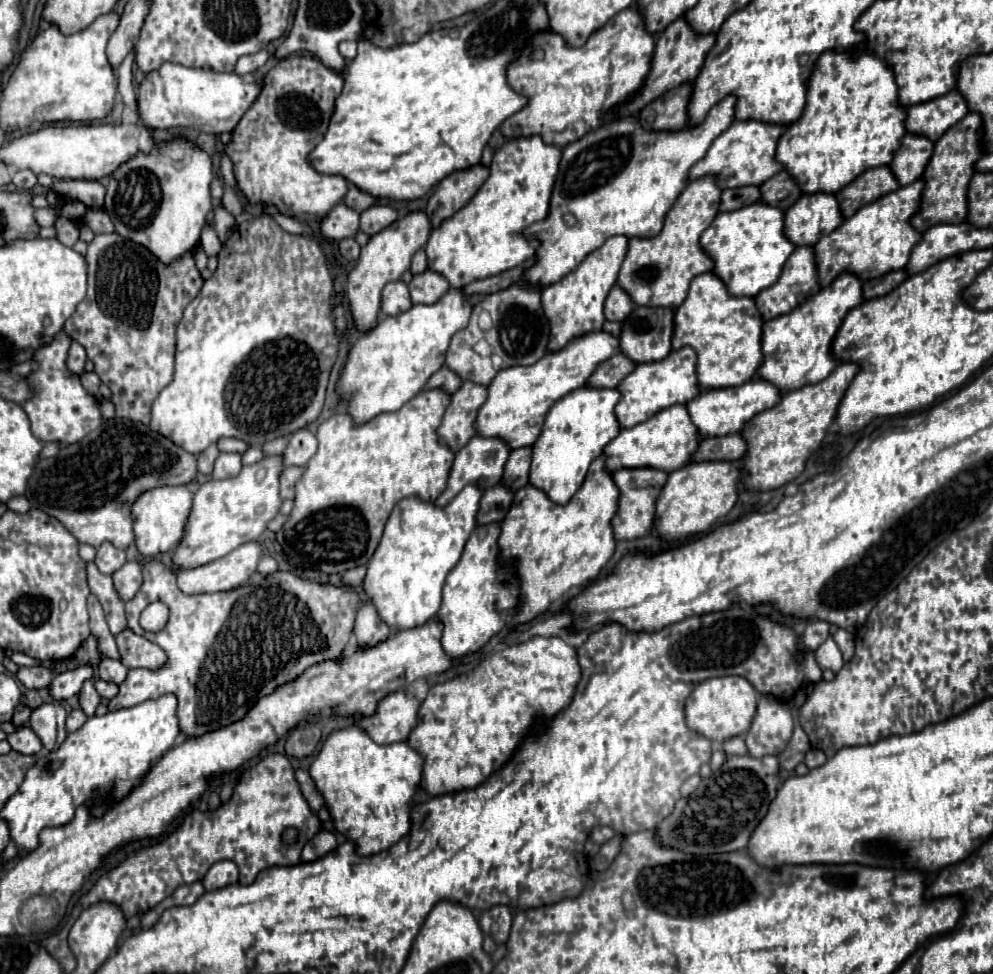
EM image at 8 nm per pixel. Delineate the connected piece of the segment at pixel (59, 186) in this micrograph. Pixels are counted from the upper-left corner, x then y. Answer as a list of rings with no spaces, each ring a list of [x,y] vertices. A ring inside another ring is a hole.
[[[56,181],[54,189],[62,197],[74,197],[88,205],[92,211],[104,207],[104,185],[100,181]]]

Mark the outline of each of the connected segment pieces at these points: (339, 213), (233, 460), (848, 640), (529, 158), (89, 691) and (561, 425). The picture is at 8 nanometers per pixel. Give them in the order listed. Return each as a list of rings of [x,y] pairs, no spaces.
[[[340,203],[336,205],[336,209],[332,209],[332,213],[328,213],[328,217],[324,217],[324,221],[320,223],[320,229],[322,229],[322,235],[330,241],[356,237],[356,233],[360,231],[360,213]]]
[[[220,453],[220,457],[216,459],[212,477],[214,479],[230,479],[230,477],[236,477],[240,473],[240,469],[242,469],[242,463],[240,463],[238,453]]]
[[[838,629],[834,633],[834,641],[838,643],[838,647],[842,649],[844,653],[844,661],[848,661],[852,657],[852,649],[854,649],[854,635],[848,633],[846,629]]]
[[[538,135],[508,139],[492,157],[490,177],[478,189],[474,199],[432,231],[426,243],[428,269],[448,277],[452,287],[464,287],[518,267],[534,257],[540,241],[528,241],[524,229],[542,221],[550,213],[550,195],[558,175],[562,149],[546,145]]]
[[[92,679],[92,681],[86,681],[86,683],[84,683],[84,689],[80,691],[80,709],[82,709],[88,717],[92,717],[98,705],[100,705],[100,695],[98,695],[96,689],[94,689],[94,679]]]
[[[596,387],[576,389],[576,393],[568,393],[568,397],[562,397],[548,411],[542,435],[532,445],[534,453],[530,467],[530,483],[536,485],[538,489],[544,489],[544,493],[548,493],[552,501],[560,501],[560,505],[568,503],[584,483],[590,463],[620,433],[620,423],[614,413],[618,401],[620,401],[618,389]]]

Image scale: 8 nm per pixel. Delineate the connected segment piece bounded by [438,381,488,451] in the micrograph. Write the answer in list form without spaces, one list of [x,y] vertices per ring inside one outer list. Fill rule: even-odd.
[[[464,381],[462,387],[452,395],[442,425],[438,427],[440,441],[450,445],[454,451],[460,451],[474,435],[478,435],[476,417],[486,399],[488,399],[486,385]]]

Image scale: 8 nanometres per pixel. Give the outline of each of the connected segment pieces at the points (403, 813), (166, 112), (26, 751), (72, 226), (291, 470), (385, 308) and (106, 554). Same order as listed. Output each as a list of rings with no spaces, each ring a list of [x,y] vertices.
[[[358,723],[330,733],[310,765],[336,829],[356,841],[356,851],[364,855],[380,853],[410,833],[410,811],[420,791],[422,769],[424,757],[408,743],[378,745]]]
[[[164,63],[160,69],[150,71],[138,87],[138,115],[140,123],[148,129],[172,129],[172,127],[194,127],[204,133],[226,133],[232,131],[248,107],[256,101],[262,89],[260,81],[244,83],[236,73],[212,73],[204,69],[192,69],[178,63]]]
[[[28,725],[18,729],[16,733],[10,733],[8,743],[12,745],[14,751],[18,751],[22,755],[36,755],[42,751],[42,741],[38,739],[38,735]]]
[[[58,217],[56,221],[56,229],[58,229],[58,241],[72,247],[78,241],[78,223],[68,221],[64,217]]]
[[[286,467],[280,475],[280,497],[282,499],[294,499],[296,495],[296,483],[304,475],[304,467]]]
[[[404,281],[388,283],[382,291],[382,313],[384,315],[398,315],[412,307],[412,299],[408,293],[408,285]]]
[[[104,543],[98,547],[94,563],[100,569],[100,573],[112,575],[126,563],[126,553],[122,549],[116,549],[112,543]]]

